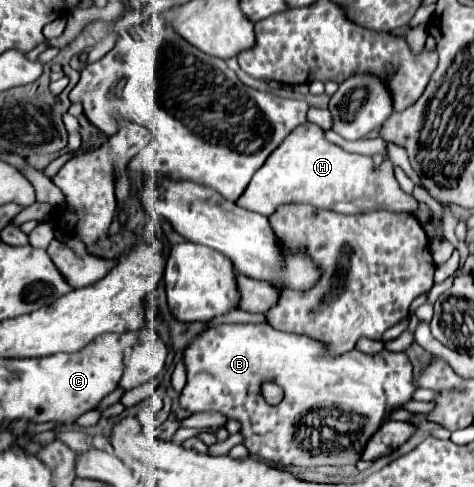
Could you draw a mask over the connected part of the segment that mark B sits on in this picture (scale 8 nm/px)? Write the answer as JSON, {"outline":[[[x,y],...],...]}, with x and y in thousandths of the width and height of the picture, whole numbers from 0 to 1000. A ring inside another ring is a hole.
{"outline":[[[462,665],[416,694],[403,698],[390,727],[395,747],[395,789],[378,813],[378,825],[390,842],[403,846],[437,846],[458,842],[470,846],[479,858],[496,858],[508,867],[508,891],[517,895],[517,916],[525,932],[584,949],[597,957],[669,957],[669,953],[749,953],[757,945],[757,932],[766,928],[766,916],[774,899],[800,879],[800,871],[816,867],[816,854],[838,842],[846,830],[863,825],[871,813],[871,756],[854,723],[816,723],[804,719],[791,731],[766,727],[757,719],[741,719],[715,735],[698,735],[690,727],[690,715],[677,702],[665,702],[648,690],[614,686],[614,682],[589,682],[563,665]],[[572,780],[589,789],[601,801],[601,817],[584,834],[563,834],[555,825],[555,813],[546,809],[546,793]],[[715,838],[728,850],[753,850],[766,867],[757,871],[753,887],[745,887],[745,903],[736,916],[703,920],[694,932],[660,932],[648,924],[635,903],[627,899],[631,879],[639,875],[639,854],[660,842],[707,842]]]}

